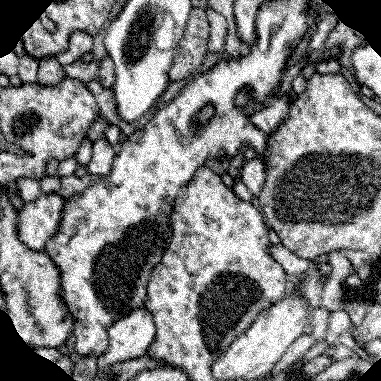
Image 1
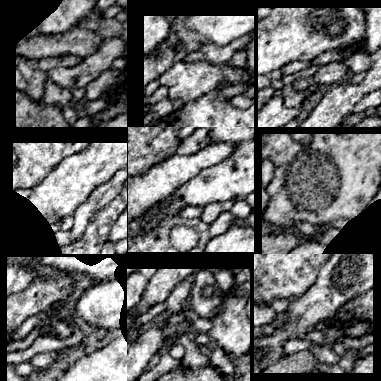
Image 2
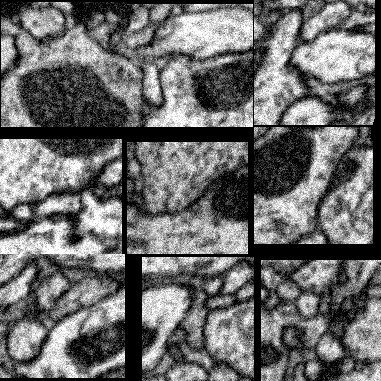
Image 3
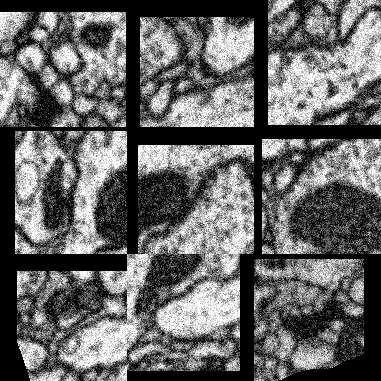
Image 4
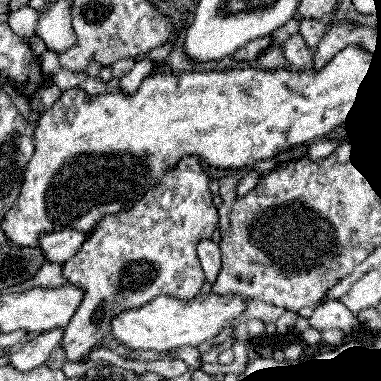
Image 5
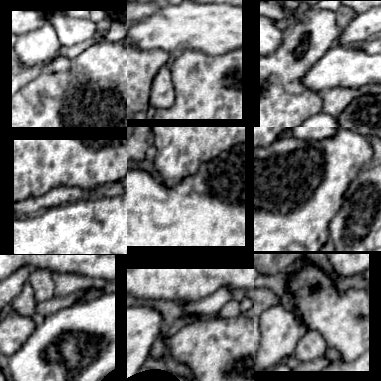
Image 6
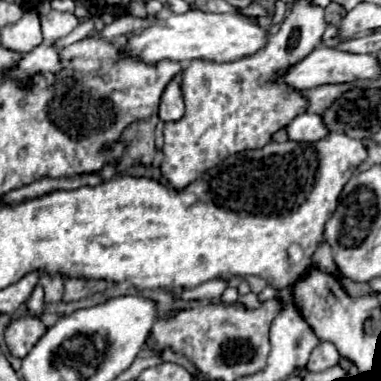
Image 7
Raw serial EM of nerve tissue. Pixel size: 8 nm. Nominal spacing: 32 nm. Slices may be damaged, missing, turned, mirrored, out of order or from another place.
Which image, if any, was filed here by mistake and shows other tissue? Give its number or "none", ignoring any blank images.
2

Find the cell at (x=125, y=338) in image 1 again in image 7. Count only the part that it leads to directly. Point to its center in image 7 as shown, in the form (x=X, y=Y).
(x=305, y=128)

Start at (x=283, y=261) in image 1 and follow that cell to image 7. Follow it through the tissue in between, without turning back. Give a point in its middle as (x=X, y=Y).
(x=172, y=108)

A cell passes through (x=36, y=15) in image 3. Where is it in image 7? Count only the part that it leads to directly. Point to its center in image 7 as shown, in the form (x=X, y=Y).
(x=56, y=25)

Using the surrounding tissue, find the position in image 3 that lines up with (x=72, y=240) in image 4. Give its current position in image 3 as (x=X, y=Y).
(x=338, y=143)

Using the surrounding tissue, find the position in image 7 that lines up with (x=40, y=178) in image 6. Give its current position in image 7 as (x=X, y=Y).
(x=24, y=169)

